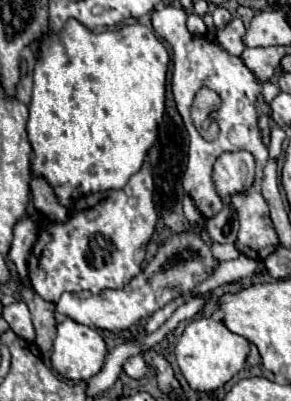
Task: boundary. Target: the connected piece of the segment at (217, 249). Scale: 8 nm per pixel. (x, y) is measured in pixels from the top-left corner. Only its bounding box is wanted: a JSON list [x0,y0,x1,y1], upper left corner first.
[201,230,240,262]

